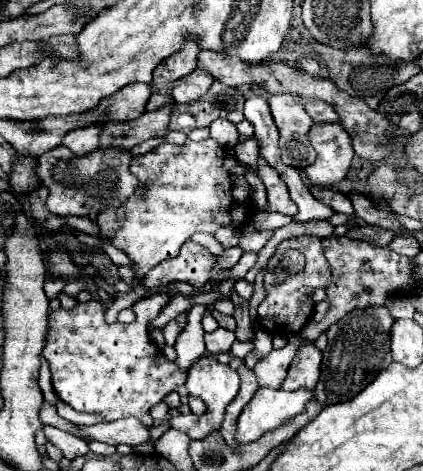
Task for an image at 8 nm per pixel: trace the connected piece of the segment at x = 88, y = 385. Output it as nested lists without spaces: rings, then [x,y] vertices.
[[[160,293],[135,303],[131,309],[136,321],[130,325],[108,325],[104,321],[104,305],[96,299],[80,303],[74,311],[52,311],[50,333],[42,354],[50,363],[52,385],[58,399],[76,411],[102,413],[108,421],[118,417],[138,417],[150,427],[150,407],[160,403],[164,395],[176,391],[186,379],[186,373],[180,373],[146,333],[146,325],[157,317],[168,299],[170,295]]]

